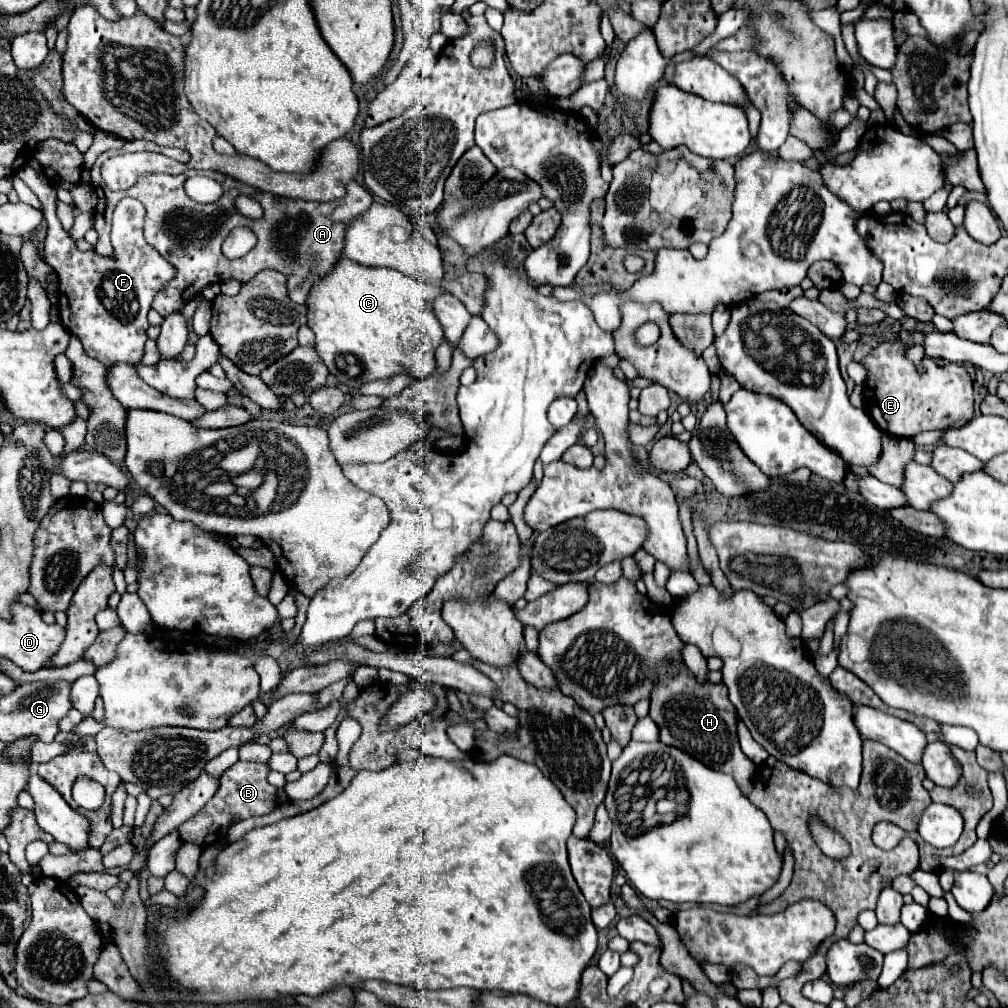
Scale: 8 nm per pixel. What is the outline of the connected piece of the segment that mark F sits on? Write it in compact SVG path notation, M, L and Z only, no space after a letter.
M22 167L18 177L38 195L44 205L44 219L48 221L48 237L44 243L46 263L60 277L58 291L58 311L62 325L76 335L86 355L98 359L100 363L140 363L144 355L144 343L148 339L148 309L156 291L174 277L174 267L160 257L144 239L144 205L136 199L122 199L116 205L111 236L114 236L114 259L102 257L96 251L78 251L74 239L62 229L56 217L56 189L44 183L32 167Z

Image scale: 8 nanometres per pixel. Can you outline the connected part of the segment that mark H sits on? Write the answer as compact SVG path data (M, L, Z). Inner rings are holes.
M682 665L676 677L660 677L652 691L650 717L660 727L662 743L682 749L710 769L732 775L746 797L752 793L752 777L756 765L742 753L738 745L736 709L728 699L728 689L724 683L698 683L688 667Z

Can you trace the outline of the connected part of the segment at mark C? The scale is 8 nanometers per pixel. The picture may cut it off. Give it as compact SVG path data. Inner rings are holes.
M342 257L334 271L320 283L316 283L308 295L308 327L316 333L314 349L326 363L328 371L348 387L358 389L364 383L376 379L388 379L394 375L412 375L414 379L426 379L436 369L436 347L442 343L444 333L438 317L434 315L432 301L444 293L442 287L420 283L406 277L394 269L382 267L362 267L354 261Z

